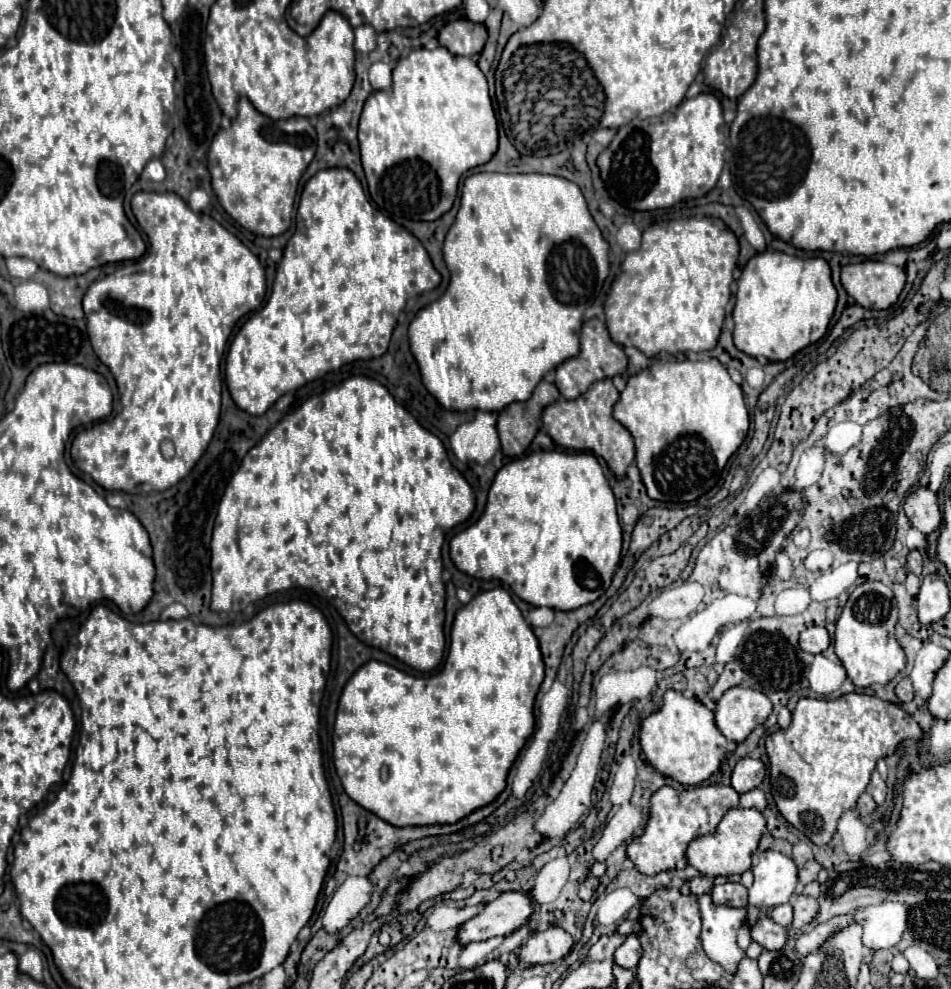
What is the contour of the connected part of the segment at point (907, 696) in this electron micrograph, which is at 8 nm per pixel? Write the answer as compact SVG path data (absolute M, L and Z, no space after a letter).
M903 677L897 687L895 687L895 695L901 703L909 703L913 699L913 685L911 685L911 679L909 677Z

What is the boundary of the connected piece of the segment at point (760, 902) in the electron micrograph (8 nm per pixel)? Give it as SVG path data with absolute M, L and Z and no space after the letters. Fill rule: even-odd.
M763 851L753 865L755 881L749 889L749 905L769 909L787 903L797 887L797 867L779 851Z

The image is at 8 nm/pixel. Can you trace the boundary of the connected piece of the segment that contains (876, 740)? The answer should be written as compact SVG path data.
M847 693L839 699L801 697L793 709L793 719L787 729L779 729L765 739L769 755L769 777L773 783L773 799L779 813L795 829L805 833L815 845L827 845L835 833L835 825L843 811L855 809L859 795L867 789L877 759L891 755L901 741L925 737L919 725L907 713L889 701L863 693Z

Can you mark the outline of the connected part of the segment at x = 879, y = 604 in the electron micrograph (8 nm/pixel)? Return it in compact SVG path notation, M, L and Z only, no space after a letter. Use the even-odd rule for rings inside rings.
M867 581L855 587L843 607L841 617L837 619L833 639L835 653L841 659L847 677L853 681L853 685L887 685L905 667L905 653L895 639L895 623L897 601L887 585L883 585L881 581Z

